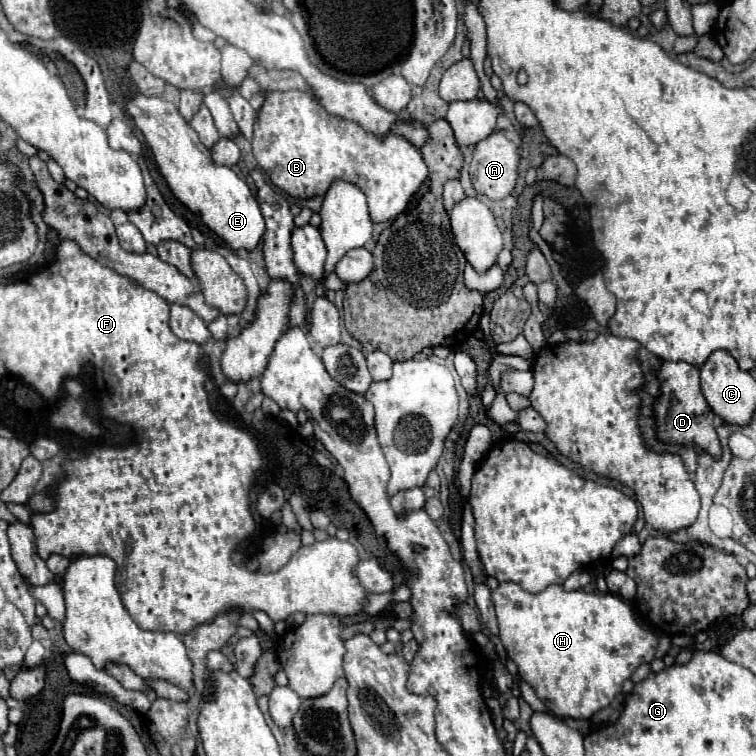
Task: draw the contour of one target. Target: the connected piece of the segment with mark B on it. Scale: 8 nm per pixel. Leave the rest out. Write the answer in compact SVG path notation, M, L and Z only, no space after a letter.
M301 90L271 92L265 98L265 104L255 124L255 140L251 142L257 164L269 174L271 182L281 190L285 190L287 194L295 198L311 198L317 194L323 196L333 180L355 182L367 194L373 222L389 222L397 218L407 208L411 196L419 190L419 186L427 178L425 160L409 140L399 136L375 136L371 132L365 132L357 122L329 114L317 102L315 96Z

